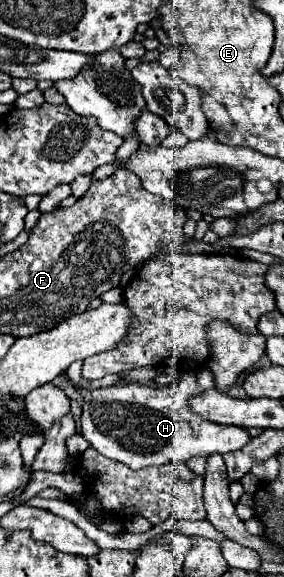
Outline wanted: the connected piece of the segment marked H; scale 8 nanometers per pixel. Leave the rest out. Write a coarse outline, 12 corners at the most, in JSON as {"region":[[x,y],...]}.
{"region":[[173,387],[79,389],[83,437],[131,469],[223,455],[247,429],[193,415]]}

